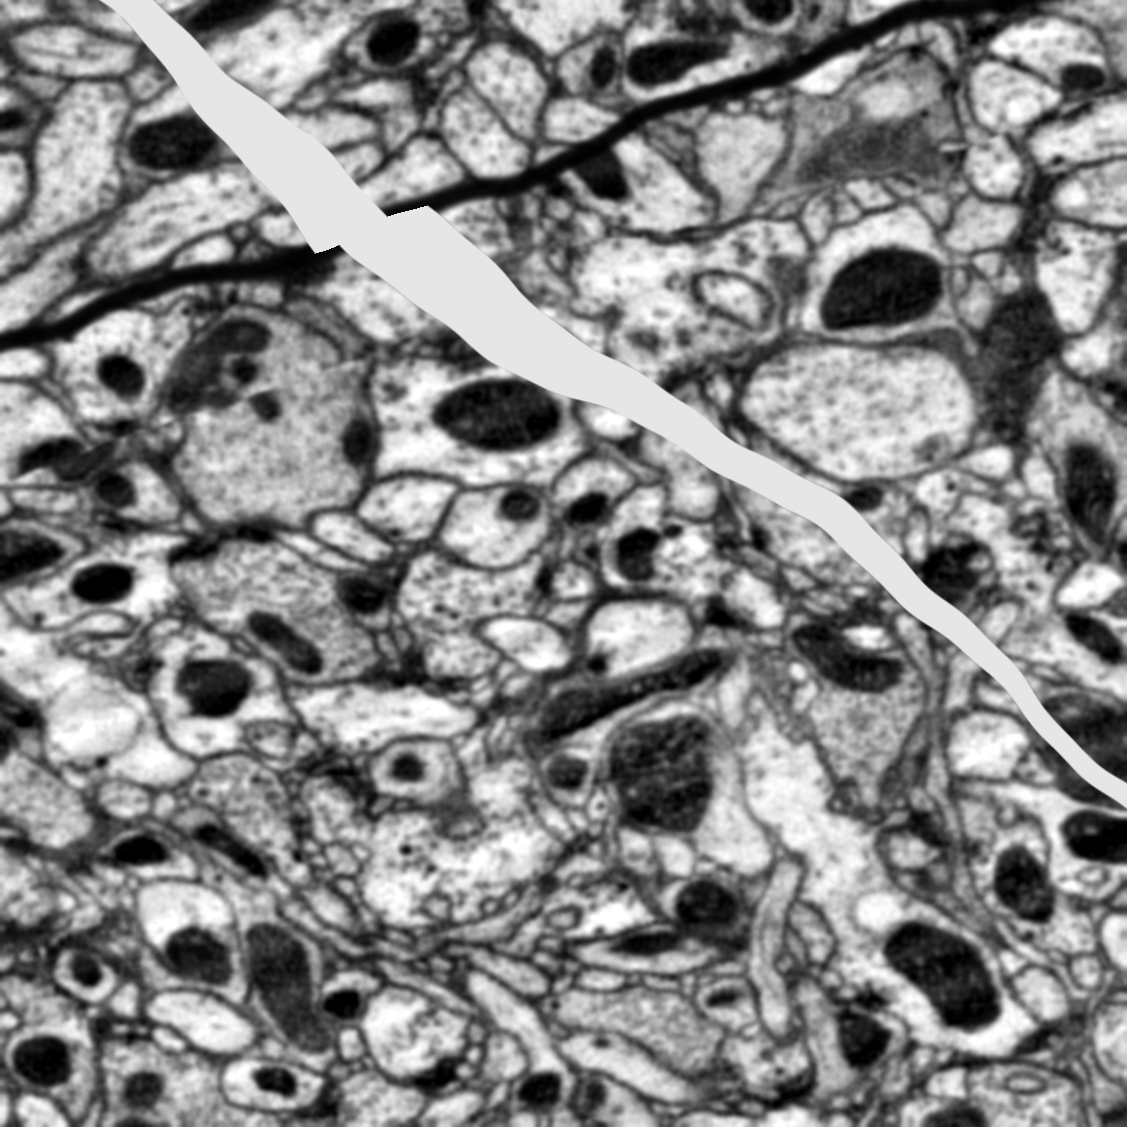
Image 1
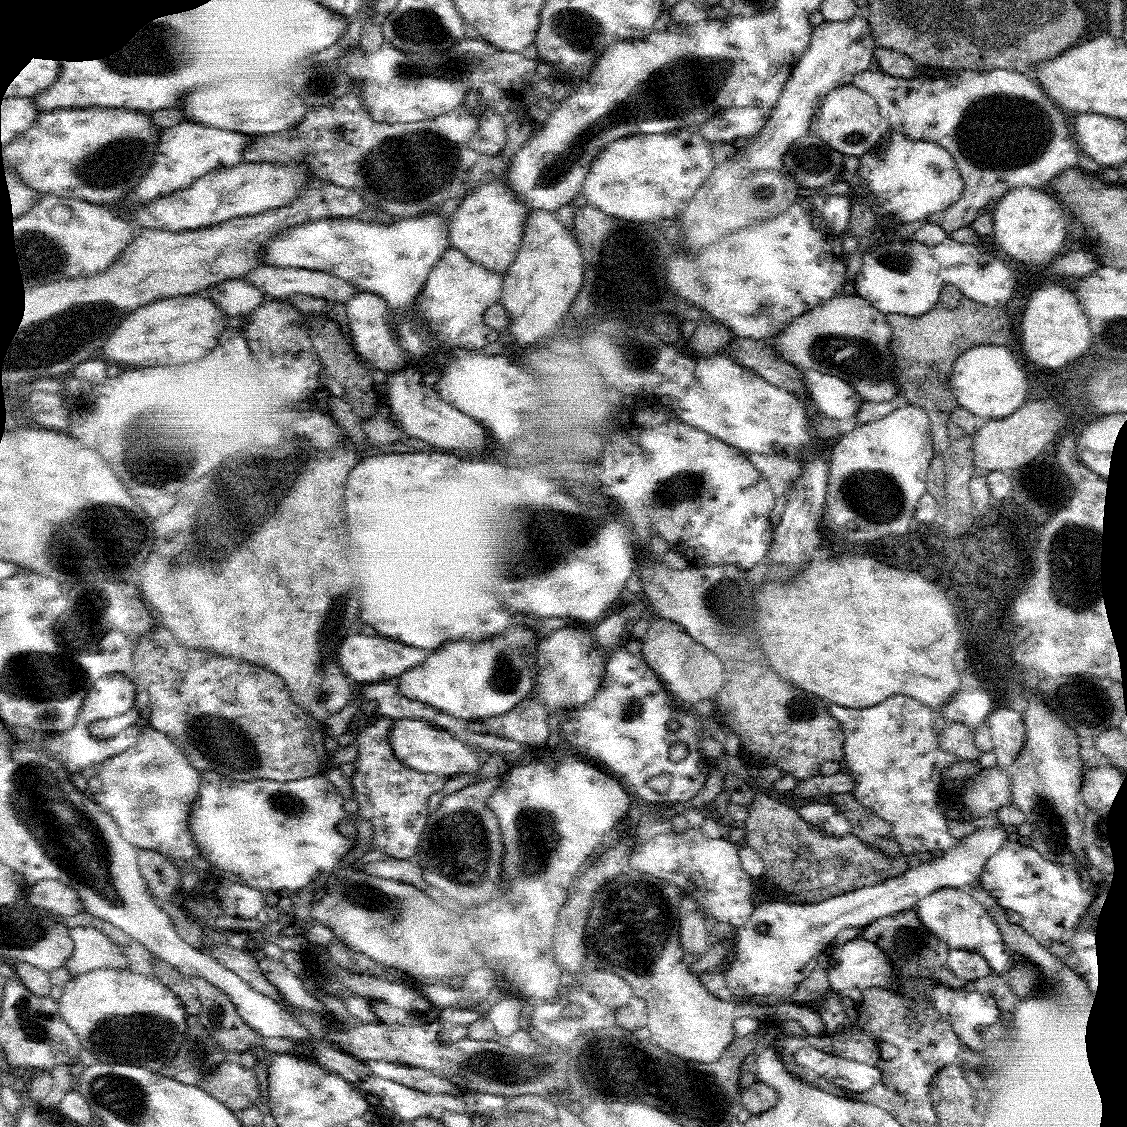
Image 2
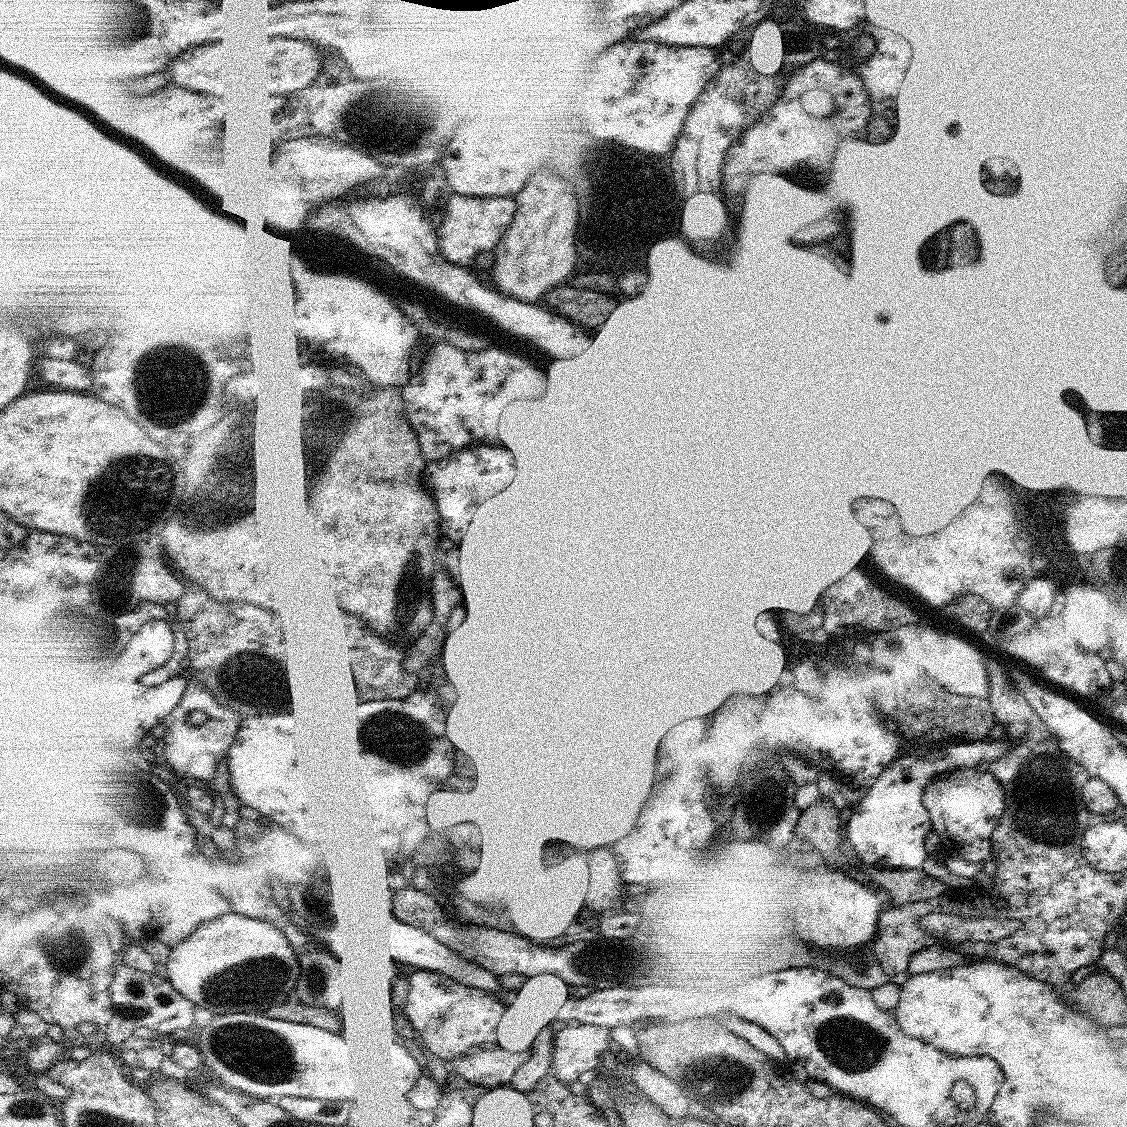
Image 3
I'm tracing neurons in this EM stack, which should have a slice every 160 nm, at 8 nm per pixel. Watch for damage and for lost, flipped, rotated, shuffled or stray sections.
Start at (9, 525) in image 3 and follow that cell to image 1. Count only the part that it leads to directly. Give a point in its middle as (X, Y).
(50, 501)

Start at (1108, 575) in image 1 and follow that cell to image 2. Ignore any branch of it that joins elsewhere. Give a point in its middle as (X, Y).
(772, 965)

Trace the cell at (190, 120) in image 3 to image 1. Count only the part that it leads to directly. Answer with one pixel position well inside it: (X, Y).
(75, 164)

